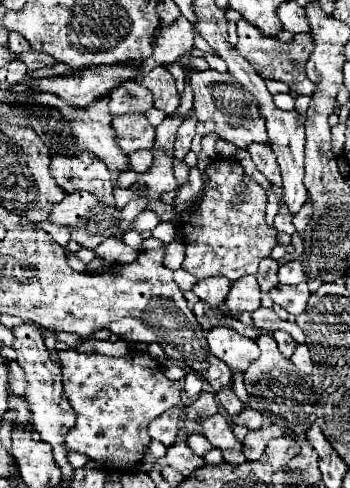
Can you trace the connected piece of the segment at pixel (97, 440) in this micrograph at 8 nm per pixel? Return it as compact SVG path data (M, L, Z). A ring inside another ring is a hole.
M73 348L59 352L63 372L63 396L75 410L77 422L67 432L69 450L83 452L99 462L107 472L131 472L143 458L145 446L151 442L147 426L169 408L191 404L183 394L183 380L165 378L157 360L149 354L131 352L127 356L85 354Z

